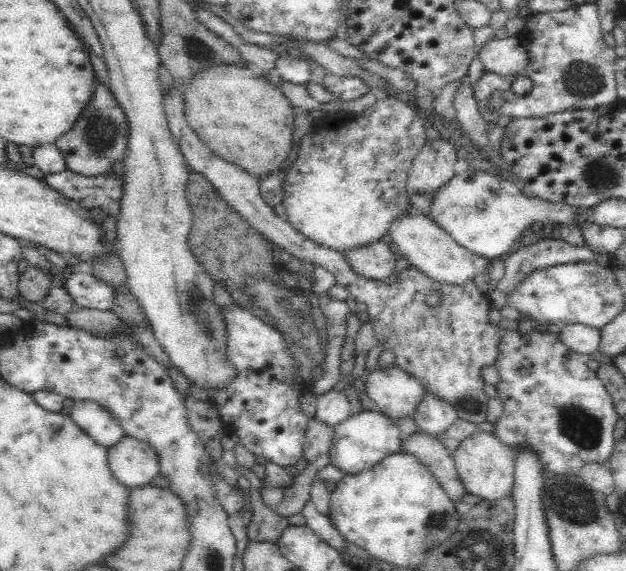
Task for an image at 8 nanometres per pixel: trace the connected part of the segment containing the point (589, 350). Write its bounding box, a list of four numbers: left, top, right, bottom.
[560,324,600,355]

